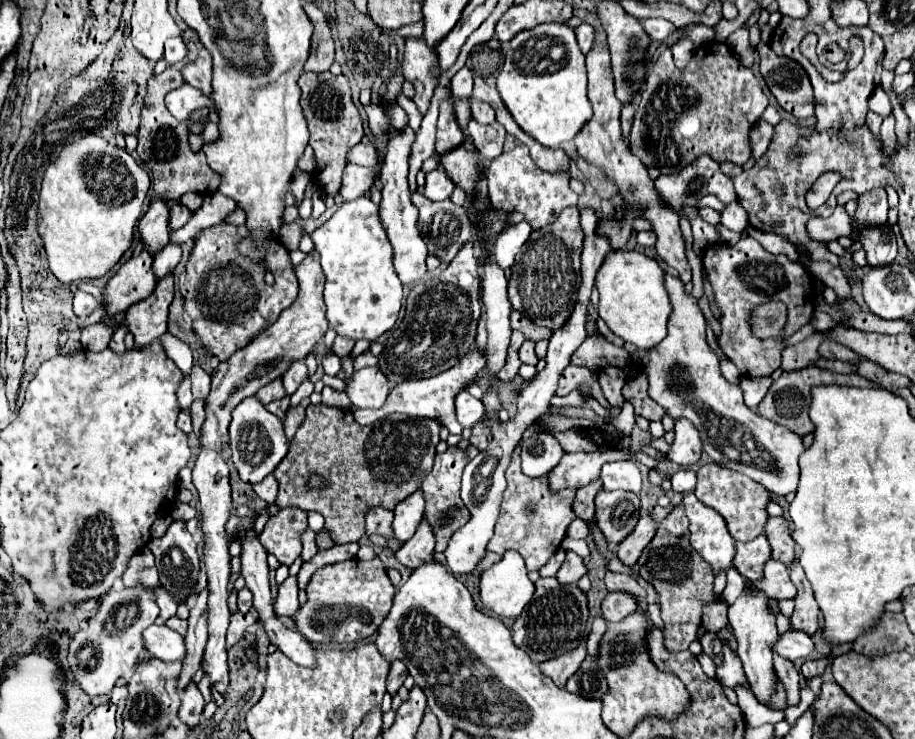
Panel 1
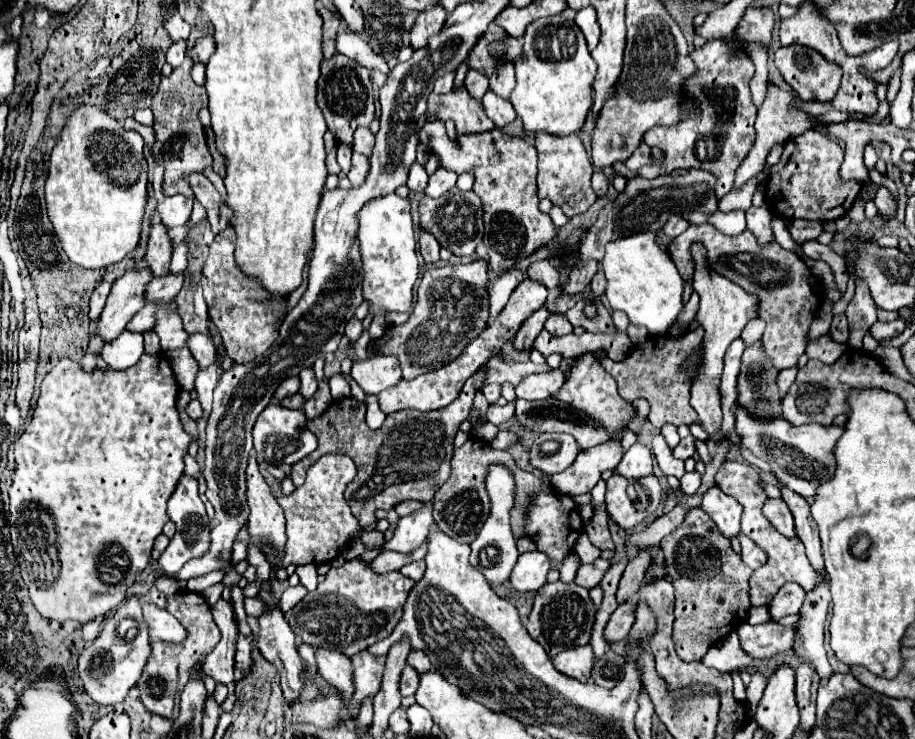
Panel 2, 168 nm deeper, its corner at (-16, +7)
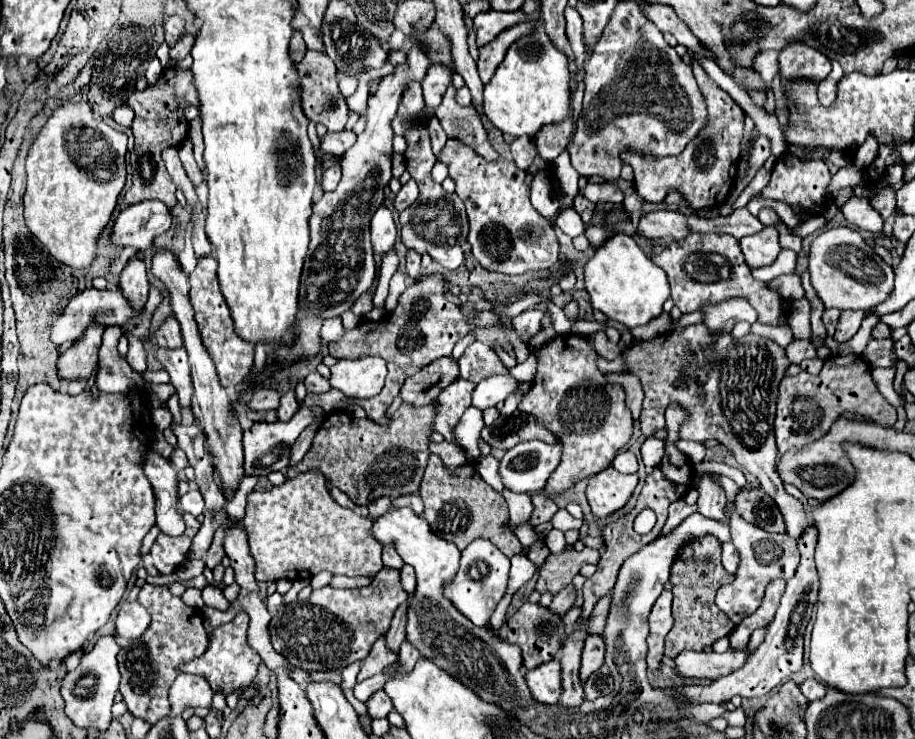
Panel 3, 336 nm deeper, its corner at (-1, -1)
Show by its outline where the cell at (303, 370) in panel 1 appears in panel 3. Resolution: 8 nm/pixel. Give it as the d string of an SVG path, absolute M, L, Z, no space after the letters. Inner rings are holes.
M287 392L281 396L281 406L277 408L277 418L287 422L291 420L291 416L297 412L297 400L295 400L295 392Z

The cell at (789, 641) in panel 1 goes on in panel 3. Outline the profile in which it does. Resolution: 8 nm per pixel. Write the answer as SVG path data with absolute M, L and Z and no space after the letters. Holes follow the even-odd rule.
M685 650L675 658L675 674L681 678L709 678L717 680L737 668L741 668L747 660L749 652L745 650L727 650L723 654L717 652L693 652Z

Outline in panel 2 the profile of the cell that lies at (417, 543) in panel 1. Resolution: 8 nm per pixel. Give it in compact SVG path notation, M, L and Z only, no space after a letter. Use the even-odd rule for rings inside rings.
M424 542L420 548L416 548L414 552L408 552L408 554L402 554L402 552L382 552L380 556L376 556L372 562L370 562L370 568L374 572L392 572L392 570L400 570L404 564L410 564L410 562L416 562L416 560L422 560L428 552L428 542Z

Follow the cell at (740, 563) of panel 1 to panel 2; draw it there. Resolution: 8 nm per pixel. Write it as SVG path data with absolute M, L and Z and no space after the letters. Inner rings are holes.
M740 534L740 544L742 544L742 554L740 556L742 556L742 560L744 560L746 566L750 566L752 570L758 570L760 566L766 564L768 554L758 544L754 544L748 536Z

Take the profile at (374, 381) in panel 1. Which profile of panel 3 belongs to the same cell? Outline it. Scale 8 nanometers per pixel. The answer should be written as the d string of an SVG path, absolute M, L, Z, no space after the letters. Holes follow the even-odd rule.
M367 356L361 360L337 360L331 368L331 386L351 398L371 398L383 388L387 376L385 360Z

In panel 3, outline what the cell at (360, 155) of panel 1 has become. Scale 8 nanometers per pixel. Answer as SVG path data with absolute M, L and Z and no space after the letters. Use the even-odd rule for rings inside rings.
M341 130L341 132L327 132L321 138L321 150L323 152L333 152L335 156L343 156L345 150L349 150L355 144L355 134L351 130Z

